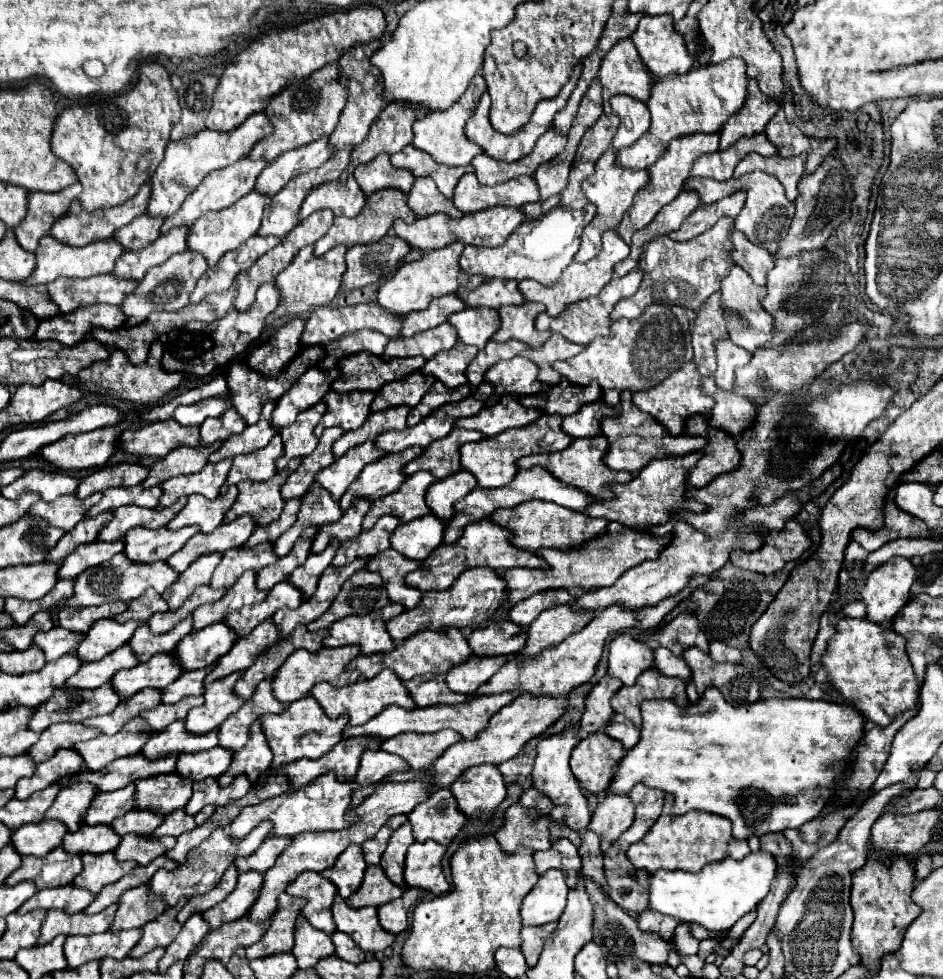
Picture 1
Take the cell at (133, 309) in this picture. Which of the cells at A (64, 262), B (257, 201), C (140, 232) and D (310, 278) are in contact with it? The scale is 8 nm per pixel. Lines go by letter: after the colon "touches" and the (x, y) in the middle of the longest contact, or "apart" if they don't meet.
A: apart
B: touches (199, 254)
C: apart
D: apart

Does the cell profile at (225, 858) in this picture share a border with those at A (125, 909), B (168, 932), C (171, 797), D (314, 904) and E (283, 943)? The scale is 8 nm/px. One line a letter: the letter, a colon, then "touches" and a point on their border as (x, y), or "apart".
A: touches (158, 894)
B: touches (177, 903)
C: apart
D: apart
E: apart

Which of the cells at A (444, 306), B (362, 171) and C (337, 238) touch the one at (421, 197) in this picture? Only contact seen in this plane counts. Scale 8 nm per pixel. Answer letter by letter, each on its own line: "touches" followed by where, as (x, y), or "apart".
A: apart
B: touches (411, 186)
C: touches (410, 207)

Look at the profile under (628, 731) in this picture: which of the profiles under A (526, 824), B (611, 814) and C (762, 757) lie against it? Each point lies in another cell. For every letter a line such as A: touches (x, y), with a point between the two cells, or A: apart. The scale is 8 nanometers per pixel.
A: apart
B: apart
C: touches (636, 743)

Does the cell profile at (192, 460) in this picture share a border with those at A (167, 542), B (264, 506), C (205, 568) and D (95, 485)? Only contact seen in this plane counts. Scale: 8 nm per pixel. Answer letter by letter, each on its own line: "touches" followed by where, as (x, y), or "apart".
A: apart
B: apart
C: apart
D: touches (147, 474)

